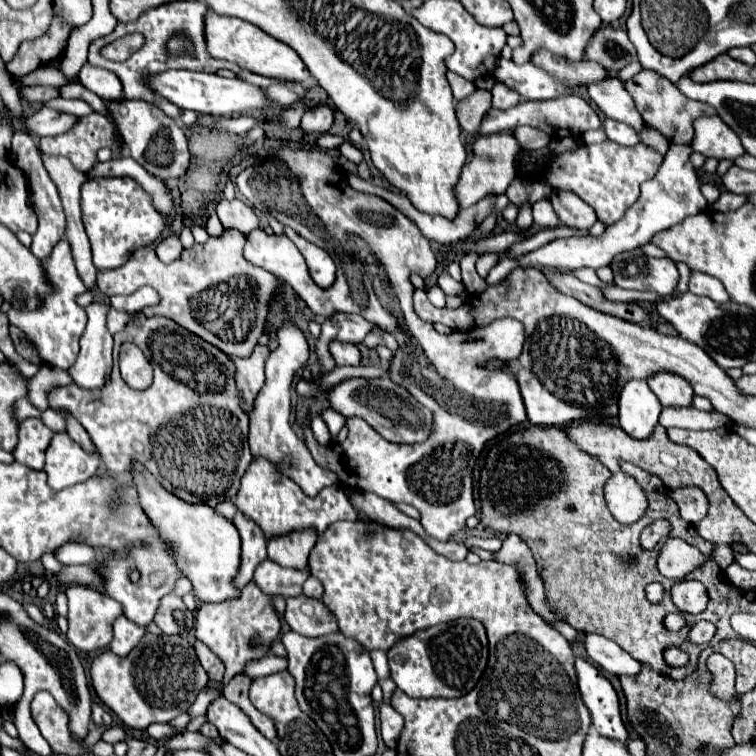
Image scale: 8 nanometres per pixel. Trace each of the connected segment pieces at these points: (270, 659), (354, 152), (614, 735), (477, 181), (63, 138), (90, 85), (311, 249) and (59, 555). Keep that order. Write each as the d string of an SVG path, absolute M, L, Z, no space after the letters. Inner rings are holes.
M267 655L259 661L253 661L247 665L245 669L245 675L249 677L261 677L261 675L271 675L271 673L277 673L277 671L285 671L287 669L287 661L277 661L277 657L273 655Z
M345 141L345 143L339 147L339 151L341 151L343 157L347 157L347 159L353 161L353 163L361 163L361 161L363 161L363 153L361 153L355 145L351 145L349 141Z
M581 657L575 661L575 669L579 679L579 691L591 713L595 729L603 737L625 743L629 739L629 731L621 717L619 697L609 679Z
M510 132L479 136L472 148L473 159L463 167L463 173L461 173L461 179L457 185L457 197L459 197L459 203L463 209L475 205L485 195L505 193L509 183L517 177L515 159L517 159L517 153L521 151L517 137ZM503 155L507 155L507 157L503 157Z
M99 113L81 117L67 133L43 137L43 151L47 155L65 155L83 173L89 173L95 167L95 153L101 147L109 147L117 155L123 153L123 141L117 137L115 125Z
M85 63L79 71L79 81L83 81L81 85L87 87L89 91L97 93L103 101L117 101L121 99L121 81L119 77L115 77L115 73L107 71L107 69L99 69L91 63Z
M291 227L283 229L283 235L287 235L297 249L301 251L301 255L305 257L311 277L314 282L321 288L328 288L336 279L336 265L327 251L315 247L313 243L309 243L307 239L303 239L297 231L293 231Z
M65 543L65 545L57 547L53 551L53 557L61 565L93 565L93 561L97 559L95 549L91 549L87 545L79 545L79 543Z

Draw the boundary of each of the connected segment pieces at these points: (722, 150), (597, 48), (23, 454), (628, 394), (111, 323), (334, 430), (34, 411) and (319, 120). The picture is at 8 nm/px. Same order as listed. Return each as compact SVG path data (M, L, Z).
M703 115L693 121L693 127L693 151L717 159L737 159L745 153L735 131L729 125L725 125L717 115Z
M601 25L585 47L585 59L597 61L611 73L619 73L625 65L637 59L637 53L625 29Z
M27 419L19 425L19 445L13 451L15 461L31 467L43 469L45 449L53 439L53 431L41 423L41 419Z
M629 381L619 397L619 427L635 439L647 439L659 425L661 409L647 381Z
M111 309L109 317L107 317L107 327L109 327L111 333L117 333L117 329L125 329L125 325L133 319L135 319L133 313L121 313L121 311Z
M329 407L327 411L323 411L323 419L325 419L327 427L329 427L331 437L335 437L335 435L339 433L339 429L345 425L343 415L341 415L341 413L335 413L335 409L331 409L331 407Z
M23 397L15 403L15 415L19 421L23 421L27 417L41 417L41 411L27 397Z
M319 105L319 107L313 107L309 109L303 119L301 119L301 129L305 133L327 133L329 127L333 125L333 111L327 107L327 105Z

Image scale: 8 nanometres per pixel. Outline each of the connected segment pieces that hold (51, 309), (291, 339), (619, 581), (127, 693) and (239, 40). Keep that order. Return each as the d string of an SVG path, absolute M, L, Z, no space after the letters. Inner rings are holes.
M67 239L59 241L59 245L55 245L51 257L47 261L43 261L43 267L47 269L47 277L49 277L51 285L55 287L55 293L45 297L45 301L41 303L41 307L37 311L11 311L11 321L25 331L29 341L35 343L41 359L47 365L55 365L59 369L69 369L77 359L79 337L83 335L83 329L87 323L87 313L81 305L77 305L75 299L77 299L77 295L85 293L87 287L83 285L81 277L77 275L75 261L73 261Z
M285 323L277 329L277 351L271 351L265 363L265 375L267 381L255 401L255 411L251 413L251 431L249 431L249 445L253 455L269 457L269 461L277 461L283 465L283 471L297 481L297 485L307 493L309 497L315 497L323 487L337 487L337 475L329 469L323 469L315 463L311 457L307 445L297 439L289 425L289 411L291 411L291 383L295 379L295 373L307 363L309 359L309 343L303 335L303 331L293 325Z
M527 427L523 431L511 433L487 451L485 467L479 479L479 499L481 499L481 523L485 527L503 535L519 535L537 561L537 571L547 587L547 601L559 609L567 623L579 633L597 633L615 641L633 659L649 665L657 673L663 673L675 681L691 675L697 669L699 653L707 645L693 645L687 639L687 627L683 631L667 631L663 617L677 613L671 601L673 579L665 579L657 571L657 555L661 545L653 551L643 549L640 543L642 530L655 519L671 521L671 537L681 537L689 545L701 549L709 555L713 545L697 535L695 527L679 517L677 503L669 497L669 489L663 481L627 461L619 467L637 479L645 489L649 499L647 513L641 520L631 525L621 525L613 519L607 509L603 487L609 479L609 469L587 451L579 449L575 441L569 441L567 433L557 427ZM631 553L637 565L625 569L619 555ZM659 581L665 587L665 599L653 605L645 597L645 585ZM667 647L679 647L689 653L689 663L685 667L669 667L663 659Z
M145 633L127 657L115 657L111 651L103 651L95 657L91 665L91 683L99 699L125 725L147 729L151 723L167 723L185 713L207 685L207 673L199 665L195 649L185 637Z
M207 9L205 37L207 37L207 53L211 57L235 63L241 69L247 69L251 73L277 77L277 79L291 79L291 81L305 81L311 77L307 67L303 65L303 61L299 59L299 55L291 47L287 47L281 41L275 41L265 31L261 31L259 27L255 27L247 21L217 15L213 9Z

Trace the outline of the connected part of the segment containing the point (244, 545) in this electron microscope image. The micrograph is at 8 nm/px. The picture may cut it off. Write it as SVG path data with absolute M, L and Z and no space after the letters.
M237 511L231 521L241 535L241 569L235 579L235 585L243 589L253 579L255 567L263 559L267 559L267 549L265 549L267 539L263 537L263 531L259 529L259 525L255 525L249 517L243 517L243 513Z

